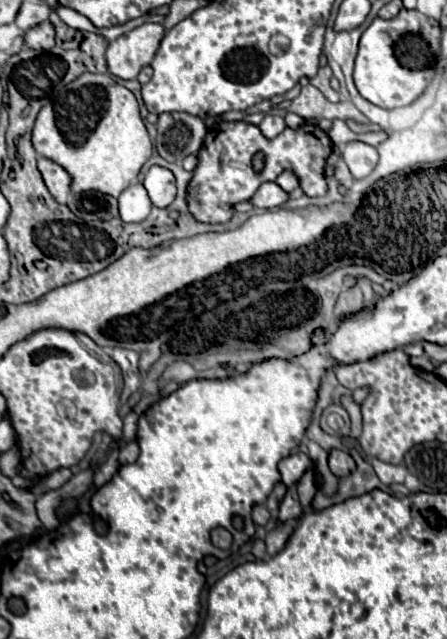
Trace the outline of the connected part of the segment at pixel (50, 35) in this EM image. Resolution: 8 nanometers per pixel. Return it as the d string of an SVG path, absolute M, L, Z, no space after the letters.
M44 21L36 27L30 27L26 33L24 33L24 39L26 39L26 45L32 47L32 49L50 49L54 47L54 35L56 35L56 29L50 21Z

